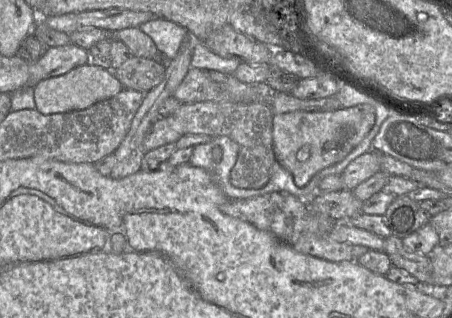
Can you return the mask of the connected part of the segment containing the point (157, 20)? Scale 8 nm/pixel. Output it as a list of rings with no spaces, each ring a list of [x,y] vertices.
[[[155,17],[139,26],[162,53],[166,61],[173,59],[189,32],[179,24],[162,17]]]

